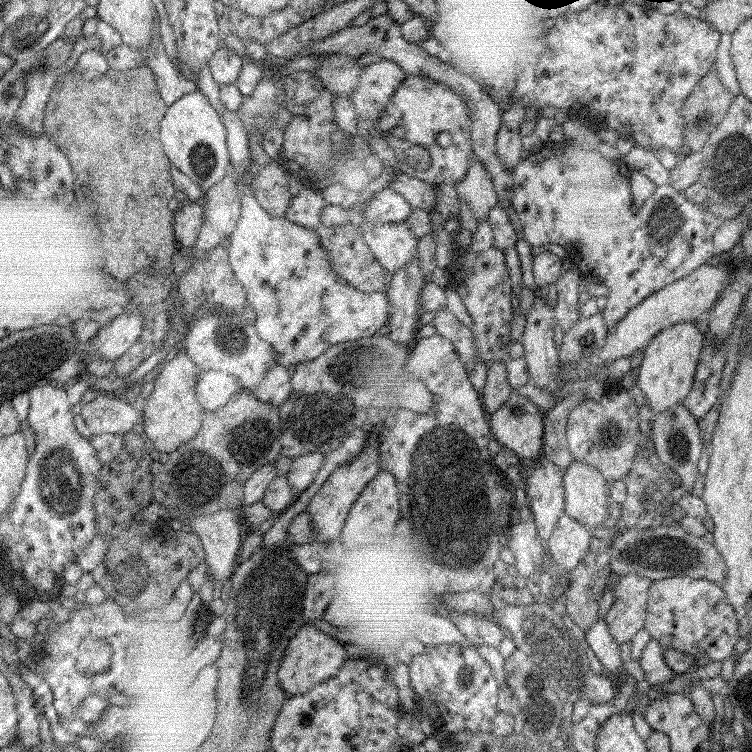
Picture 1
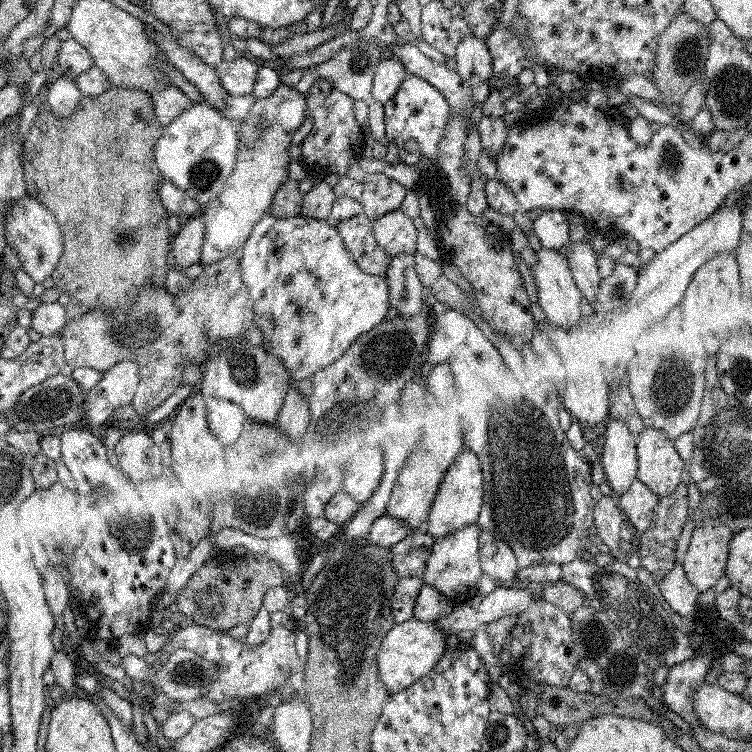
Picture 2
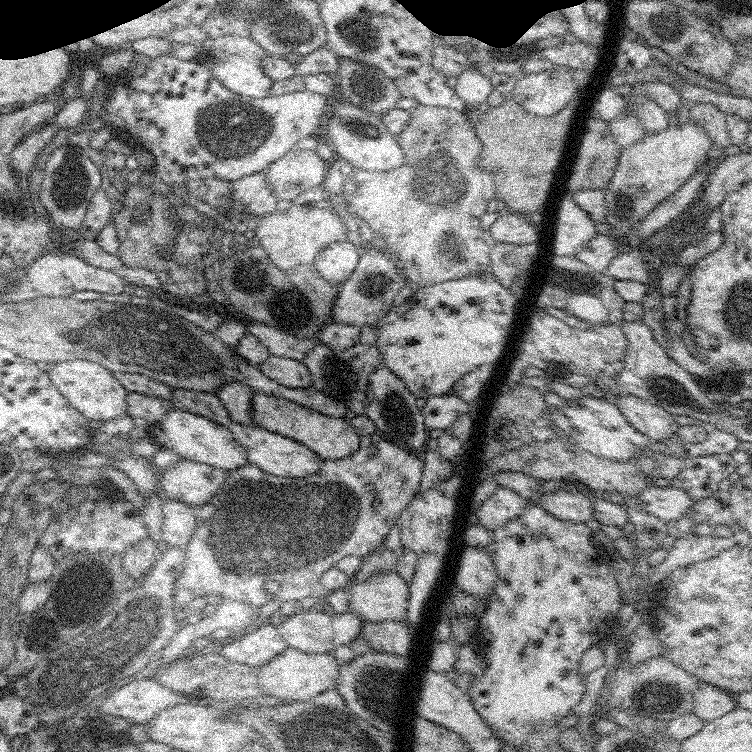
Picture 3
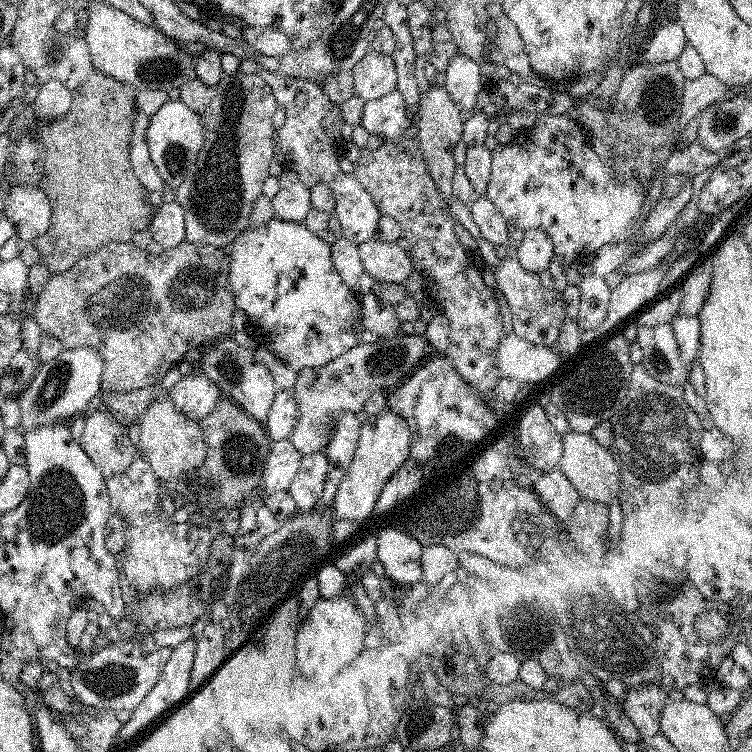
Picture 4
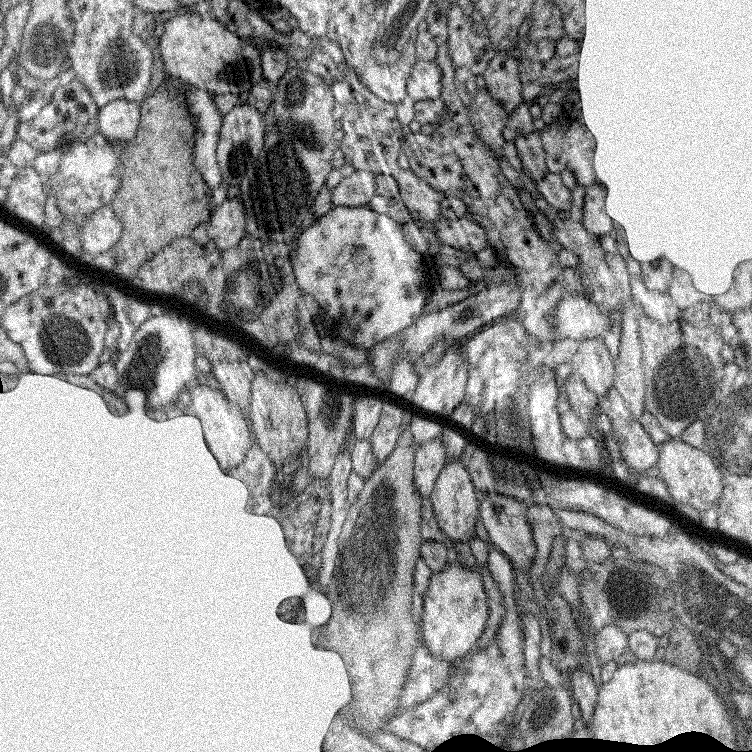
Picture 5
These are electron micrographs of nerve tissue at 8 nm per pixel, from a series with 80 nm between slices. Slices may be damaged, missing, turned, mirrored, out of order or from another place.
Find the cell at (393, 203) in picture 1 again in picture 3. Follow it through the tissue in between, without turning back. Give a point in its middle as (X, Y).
(550, 342)

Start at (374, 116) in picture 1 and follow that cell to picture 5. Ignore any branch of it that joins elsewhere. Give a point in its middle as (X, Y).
(425, 83)

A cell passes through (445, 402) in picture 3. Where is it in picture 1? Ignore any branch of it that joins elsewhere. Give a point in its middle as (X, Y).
(403, 329)

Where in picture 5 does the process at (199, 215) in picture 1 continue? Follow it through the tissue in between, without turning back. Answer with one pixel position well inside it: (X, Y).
(228, 226)

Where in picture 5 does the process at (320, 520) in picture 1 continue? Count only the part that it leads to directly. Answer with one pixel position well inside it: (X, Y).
(440, 391)

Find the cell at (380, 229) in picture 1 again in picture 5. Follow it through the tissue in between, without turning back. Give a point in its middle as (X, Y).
(468, 236)

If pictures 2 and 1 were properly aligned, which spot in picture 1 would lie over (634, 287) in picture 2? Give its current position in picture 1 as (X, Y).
(602, 332)

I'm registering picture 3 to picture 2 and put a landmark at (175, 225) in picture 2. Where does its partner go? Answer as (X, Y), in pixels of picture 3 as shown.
(533, 221)

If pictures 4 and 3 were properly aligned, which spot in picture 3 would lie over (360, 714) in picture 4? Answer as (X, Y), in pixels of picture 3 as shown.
(5, 403)

